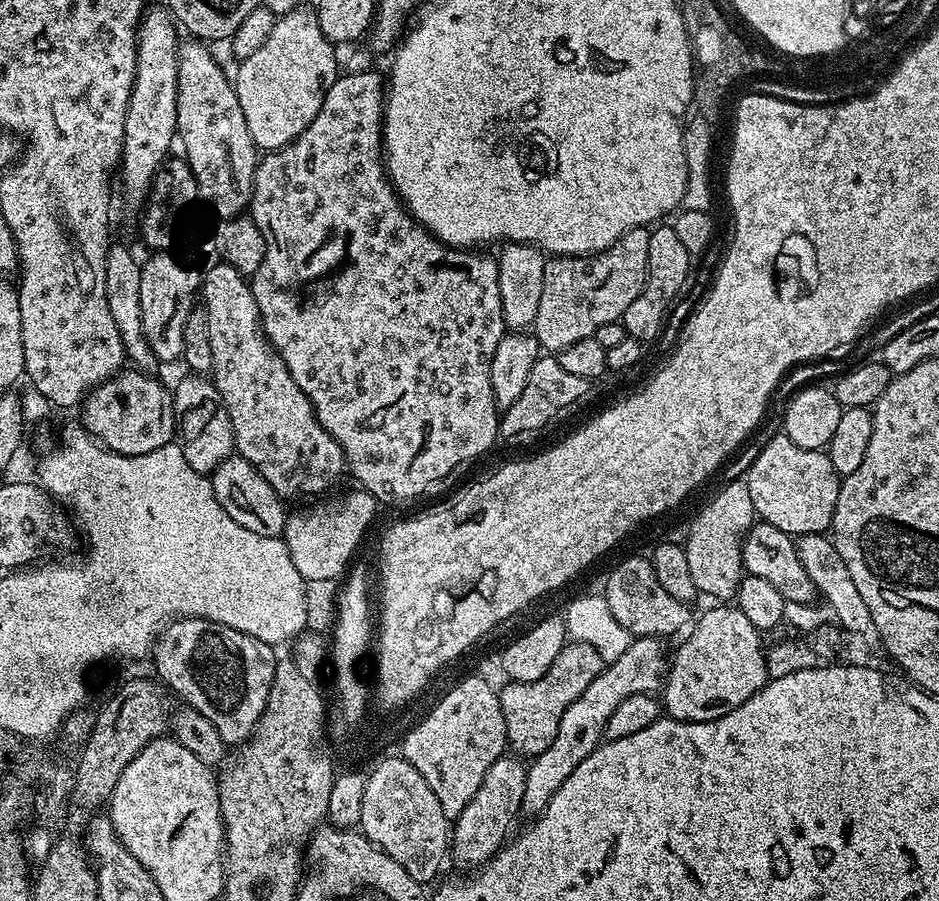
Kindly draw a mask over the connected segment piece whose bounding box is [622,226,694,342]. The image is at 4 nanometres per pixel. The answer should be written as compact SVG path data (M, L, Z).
M656 226L651 229L650 270L646 278L646 286L642 294L638 294L634 302L630 302L630 307L627 308L622 321L630 336L641 342L649 342L648 340L656 342L659 339L673 305L689 283L693 268L693 257L689 256L686 246L682 246L682 241L678 239L678 234L674 234L671 226Z

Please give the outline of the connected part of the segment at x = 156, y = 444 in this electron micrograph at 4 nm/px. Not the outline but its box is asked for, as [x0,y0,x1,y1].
[82,370,174,456]

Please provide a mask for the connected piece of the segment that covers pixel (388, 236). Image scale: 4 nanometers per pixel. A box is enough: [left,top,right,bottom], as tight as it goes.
[250,70,506,502]

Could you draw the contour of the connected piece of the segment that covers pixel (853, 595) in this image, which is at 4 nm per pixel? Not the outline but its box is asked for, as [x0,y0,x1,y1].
[795,532,880,645]

